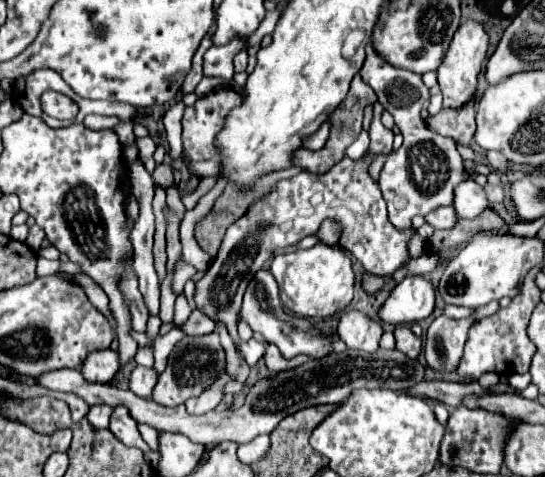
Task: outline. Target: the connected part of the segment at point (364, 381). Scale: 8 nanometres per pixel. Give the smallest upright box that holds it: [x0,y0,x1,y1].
[36,348,426,448]

